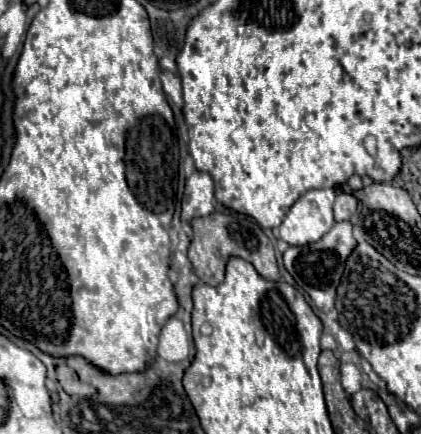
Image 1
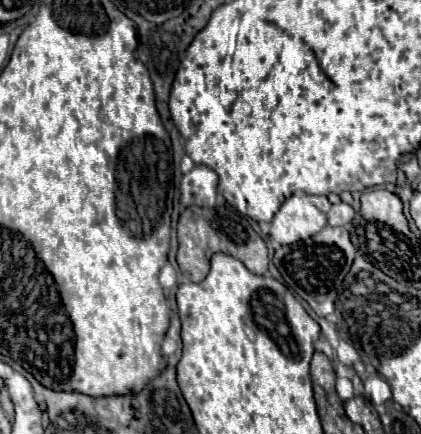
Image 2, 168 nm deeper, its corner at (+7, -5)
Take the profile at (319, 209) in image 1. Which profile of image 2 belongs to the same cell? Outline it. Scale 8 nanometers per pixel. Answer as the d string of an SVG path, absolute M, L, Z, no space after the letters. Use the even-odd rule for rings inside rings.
M304 192L292 194L270 222L272 240L290 245L310 238L326 226L330 206L326 196L310 196Z

